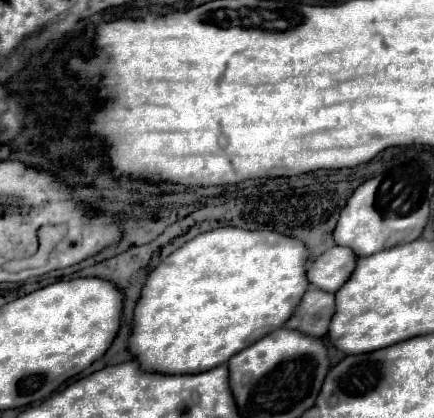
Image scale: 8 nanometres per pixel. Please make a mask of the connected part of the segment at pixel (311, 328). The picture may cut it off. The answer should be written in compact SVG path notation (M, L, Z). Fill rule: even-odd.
M309 289L309 295L301 301L301 307L297 307L293 319L285 323L289 329L299 329L307 335L325 337L329 331L329 323L335 313L335 293Z

